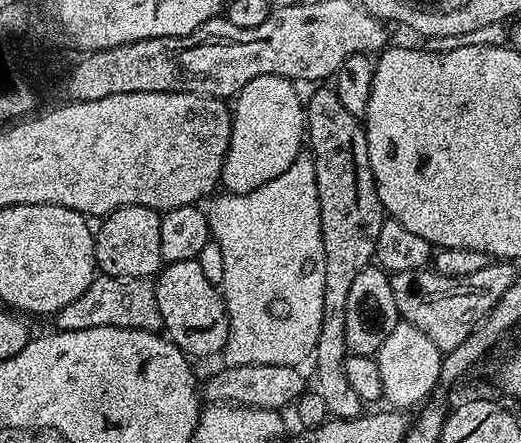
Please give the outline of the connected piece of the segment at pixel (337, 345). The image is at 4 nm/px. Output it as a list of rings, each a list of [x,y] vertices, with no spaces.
[[[322,84],[305,103],[305,133],[308,135],[308,153],[314,159],[314,175],[318,189],[320,204],[320,228],[324,240],[324,316],[320,319],[320,336],[316,336],[316,344],[312,355],[314,362],[314,378],[312,374],[313,393],[319,394],[328,404],[330,418],[360,418],[364,413],[364,403],[356,392],[352,392],[352,384],[348,384],[348,376],[344,372],[347,356],[346,333],[344,332],[344,315],[348,309],[348,292],[356,276],[364,272],[374,262],[376,236],[380,236],[380,224],[384,220],[382,201],[376,192],[376,184],[370,167],[368,142],[363,123],[340,104],[337,89]]]

